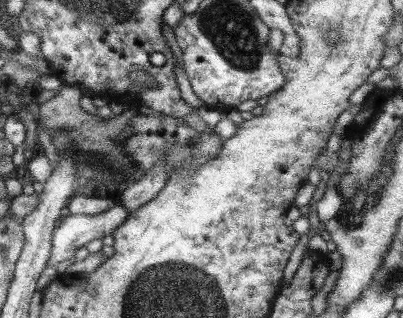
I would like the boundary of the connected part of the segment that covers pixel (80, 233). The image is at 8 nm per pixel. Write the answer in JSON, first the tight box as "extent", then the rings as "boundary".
{"extent":[38,202,130,293],"boundary":[[[119,202],[114,204],[107,212],[102,212],[101,214],[78,214],[75,216],[71,214],[60,221],[60,224],[55,229],[53,233],[53,252],[51,252],[51,260],[39,280],[38,291],[43,293],[47,290],[47,287],[53,283],[53,281],[59,279],[59,272],[57,272],[57,264],[65,260],[73,260],[75,252],[79,248],[83,248],[85,244],[89,244],[91,240],[97,240],[97,238],[103,238],[106,234],[112,234],[115,229],[118,229],[128,218],[130,214],[127,209],[121,205]]]}

